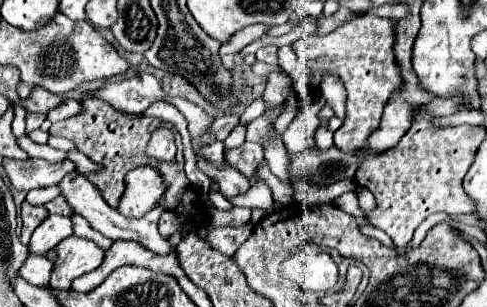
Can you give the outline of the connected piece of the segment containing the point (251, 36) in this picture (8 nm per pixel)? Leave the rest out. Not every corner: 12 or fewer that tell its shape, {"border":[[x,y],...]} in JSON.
{"border":[[251,25],[221,43],[221,55],[239,53],[269,33],[267,25]]}

